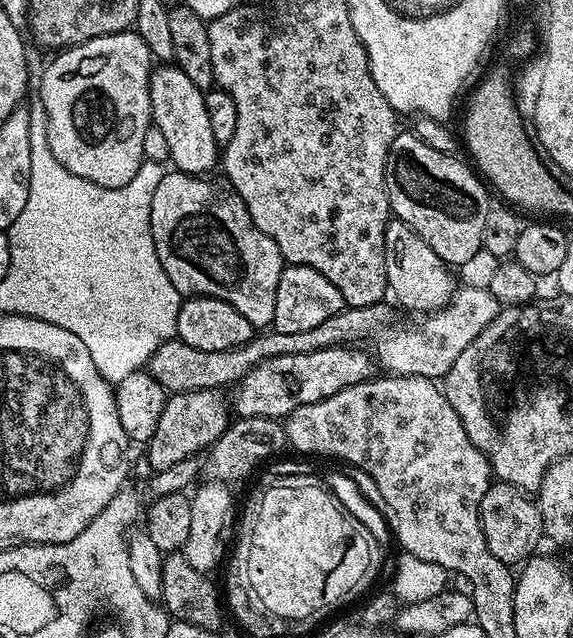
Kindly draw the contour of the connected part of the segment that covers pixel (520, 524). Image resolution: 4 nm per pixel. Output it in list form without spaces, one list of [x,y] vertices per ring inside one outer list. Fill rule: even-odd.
[[[504,481],[489,485],[486,495],[482,495],[480,522],[486,535],[486,547],[490,547],[490,555],[502,559],[502,563],[509,567],[519,566],[533,556],[537,552],[536,544],[544,537],[539,504],[529,494]]]

